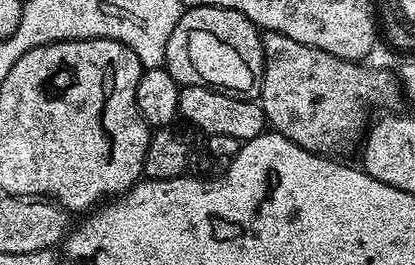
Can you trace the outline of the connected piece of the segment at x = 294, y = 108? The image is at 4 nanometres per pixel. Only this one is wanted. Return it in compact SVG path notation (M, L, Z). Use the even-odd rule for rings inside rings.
M264 32L264 77L258 103L264 110L265 121L275 131L281 132L298 146L311 152L332 154L335 148L344 148L361 139L365 133L364 104L388 104L398 96L398 84L388 72L379 72L376 68L363 68L363 63L354 60L343 60L334 54L326 54L326 50L318 50L314 46L306 46L302 42L294 42L294 38L286 38L286 34Z

